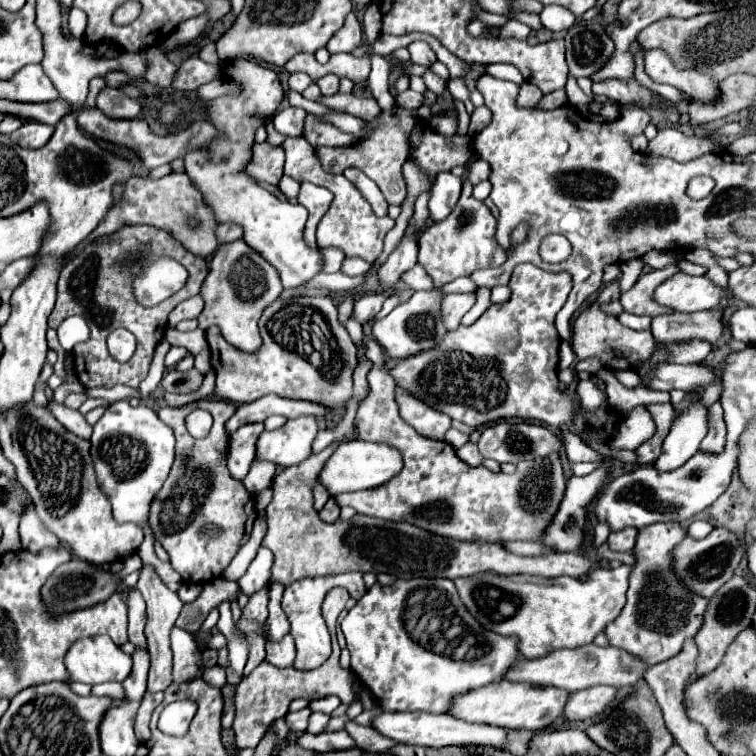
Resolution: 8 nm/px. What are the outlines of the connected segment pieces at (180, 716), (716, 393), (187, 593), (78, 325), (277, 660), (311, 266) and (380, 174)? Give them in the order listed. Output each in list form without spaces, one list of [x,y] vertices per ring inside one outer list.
[[[178,700],[168,704],[158,720],[158,728],[164,734],[172,736],[184,736],[188,732],[188,726],[196,714],[196,702],[194,700]]]
[[[712,384],[712,386],[704,388],[704,392],[702,392],[702,404],[706,408],[712,406],[720,398],[720,392],[722,392],[722,384]]]
[[[183,583],[177,593],[182,602],[191,603],[198,597],[201,591],[201,584]]]
[[[70,316],[60,324],[60,328],[56,332],[58,332],[60,346],[66,352],[70,352],[74,344],[84,342],[88,338],[88,324],[86,324],[86,320],[82,316]]]
[[[287,634],[280,642],[272,642],[270,638],[266,638],[266,658],[268,662],[280,666],[280,668],[288,668],[292,666],[292,660],[296,656],[296,648],[292,644],[292,636]]]
[[[246,58],[230,60],[226,72],[222,74],[240,86],[240,94],[226,94],[206,104],[208,118],[218,130],[218,138],[208,142],[208,146],[184,156],[186,174],[194,188],[202,194],[204,204],[212,210],[216,224],[230,222],[242,226],[244,240],[278,270],[282,286],[296,288],[320,272],[320,250],[310,250],[302,242],[308,212],[300,204],[280,202],[244,172],[252,160],[254,134],[260,126],[264,126],[266,120],[272,118],[272,114],[276,114],[284,100],[284,88],[272,68],[260,66]]]
[[[394,106],[390,110],[380,112],[380,124],[374,128],[370,138],[360,140],[360,142],[346,146],[346,148],[320,146],[320,148],[316,148],[316,156],[320,158],[322,168],[326,172],[332,172],[332,174],[342,174],[350,166],[360,168],[368,178],[372,178],[378,184],[386,202],[390,206],[394,206],[394,204],[398,206],[404,200],[404,178],[400,176],[400,168],[402,168],[404,160],[408,160],[410,134],[412,134],[414,126],[416,126],[416,112]]]

